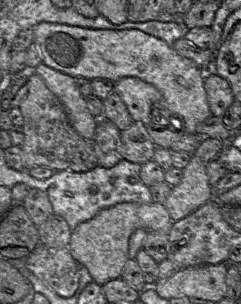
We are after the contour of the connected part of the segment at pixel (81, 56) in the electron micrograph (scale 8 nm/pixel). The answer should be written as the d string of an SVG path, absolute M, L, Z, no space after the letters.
M41 22L34 28L34 42L42 55L42 62L58 71L89 80L105 78L116 82L122 77L138 77L152 84L162 94L167 108L183 120L187 134L197 134L197 125L212 116L205 89L205 73L192 60L179 55L173 46L138 29L90 29L50 22Z

